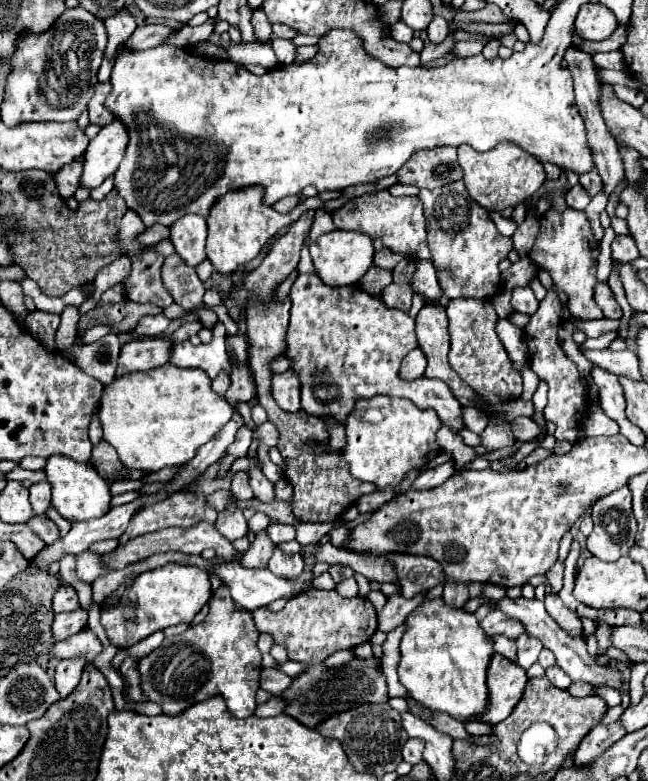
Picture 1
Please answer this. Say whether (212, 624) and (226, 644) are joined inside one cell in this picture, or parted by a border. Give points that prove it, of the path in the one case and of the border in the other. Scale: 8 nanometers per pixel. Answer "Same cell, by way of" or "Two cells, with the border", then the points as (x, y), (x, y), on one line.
Same cell, by way of (224, 634)

